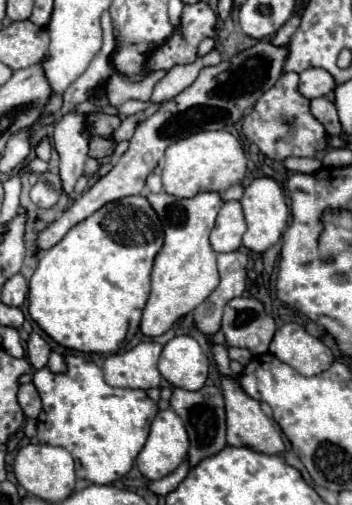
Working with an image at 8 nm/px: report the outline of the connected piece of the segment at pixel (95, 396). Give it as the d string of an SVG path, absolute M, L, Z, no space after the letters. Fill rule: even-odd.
M64 355L64 361L64 373L52 373L48 367L42 367L32 377L42 399L38 441L68 449L80 479L110 485L132 469L136 455L146 443L158 407L140 389L114 389L106 385L102 369L92 361L84 361L80 355Z

